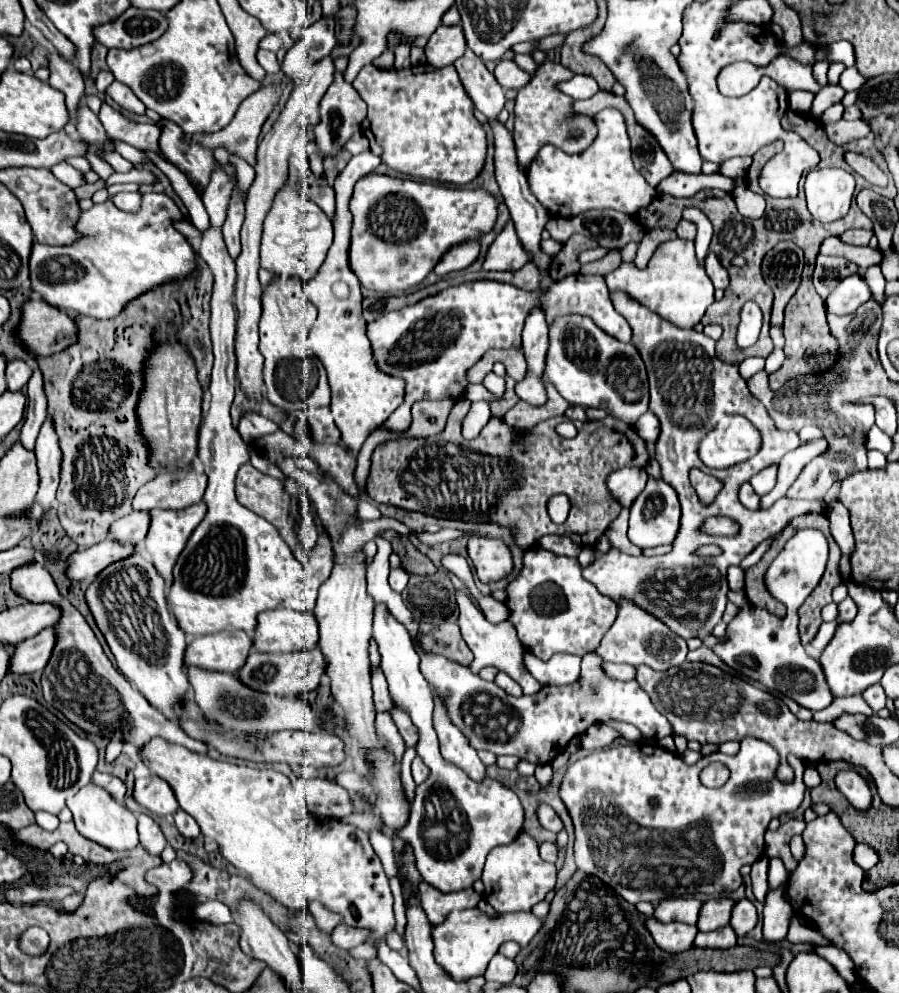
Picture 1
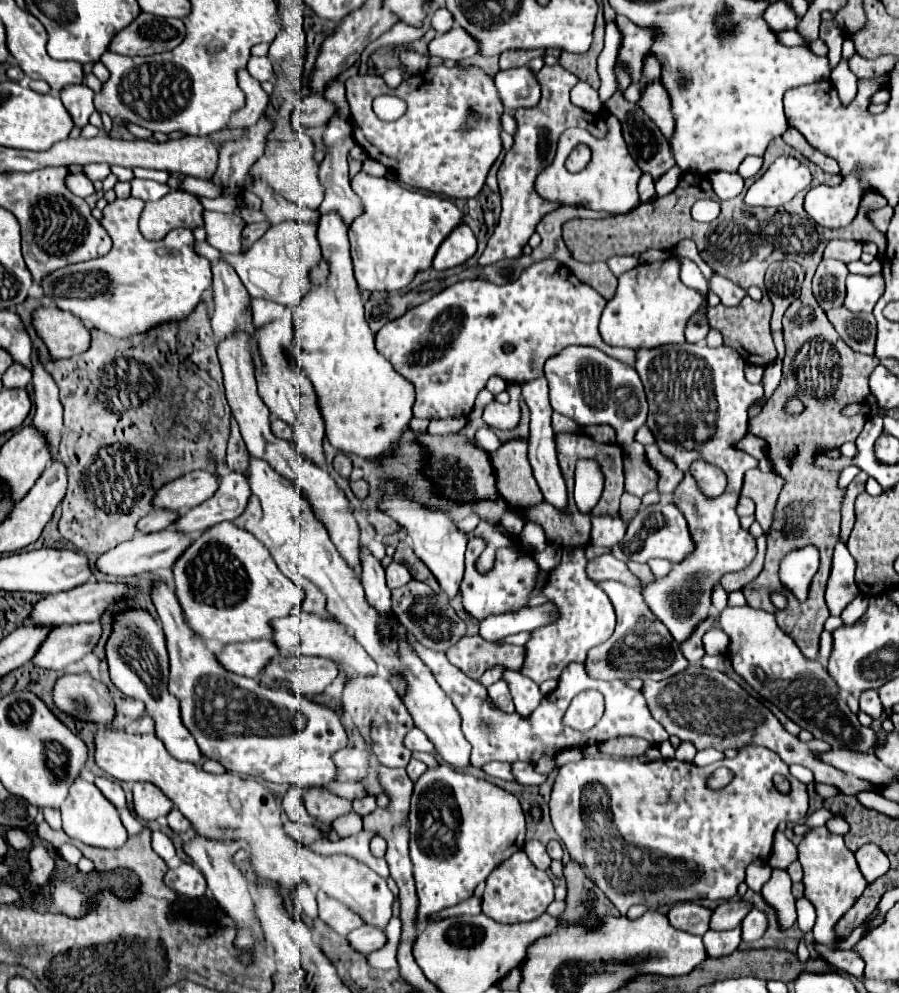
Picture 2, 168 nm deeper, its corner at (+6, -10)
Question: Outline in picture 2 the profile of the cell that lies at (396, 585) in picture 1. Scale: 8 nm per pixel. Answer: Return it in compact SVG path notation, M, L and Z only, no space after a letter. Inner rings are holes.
M391 562L387 568L385 568L385 576L387 576L387 586L393 590L393 588L401 588L405 586L409 580L411 580L411 574L409 570L403 566L403 564L397 564L397 562Z

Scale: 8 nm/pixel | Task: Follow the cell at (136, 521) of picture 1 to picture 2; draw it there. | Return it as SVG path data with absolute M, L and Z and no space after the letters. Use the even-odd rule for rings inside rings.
M151 510L145 518L137 522L137 532L153 534L155 530L167 530L175 522L177 514L169 510Z

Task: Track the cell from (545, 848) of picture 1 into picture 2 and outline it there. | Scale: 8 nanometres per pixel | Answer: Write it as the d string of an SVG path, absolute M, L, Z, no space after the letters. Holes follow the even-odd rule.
M529 840L525 842L525 848L523 848L529 856L529 860L535 864L535 868L539 870L549 870L549 864L551 864L551 858L545 850L545 844L541 844L539 840Z

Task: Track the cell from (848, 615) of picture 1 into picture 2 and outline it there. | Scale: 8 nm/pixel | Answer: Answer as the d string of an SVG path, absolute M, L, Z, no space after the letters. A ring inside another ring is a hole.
M859 594L843 612L841 612L841 620L843 620L843 624L845 626L849 626L849 624L855 624L861 616L863 616L863 612L867 610L867 602L869 602L869 598L867 596L863 596L863 594Z

